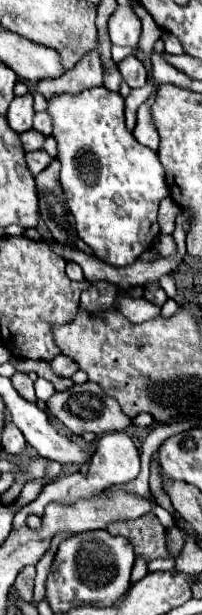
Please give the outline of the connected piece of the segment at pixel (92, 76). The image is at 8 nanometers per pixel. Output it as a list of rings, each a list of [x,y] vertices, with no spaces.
[[[99,50],[89,52],[83,56],[71,70],[67,70],[63,76],[55,80],[43,80],[43,84],[37,84],[37,92],[41,92],[47,100],[59,92],[71,92],[79,94],[87,88],[103,86],[103,76],[105,76],[105,66],[101,60]]]

